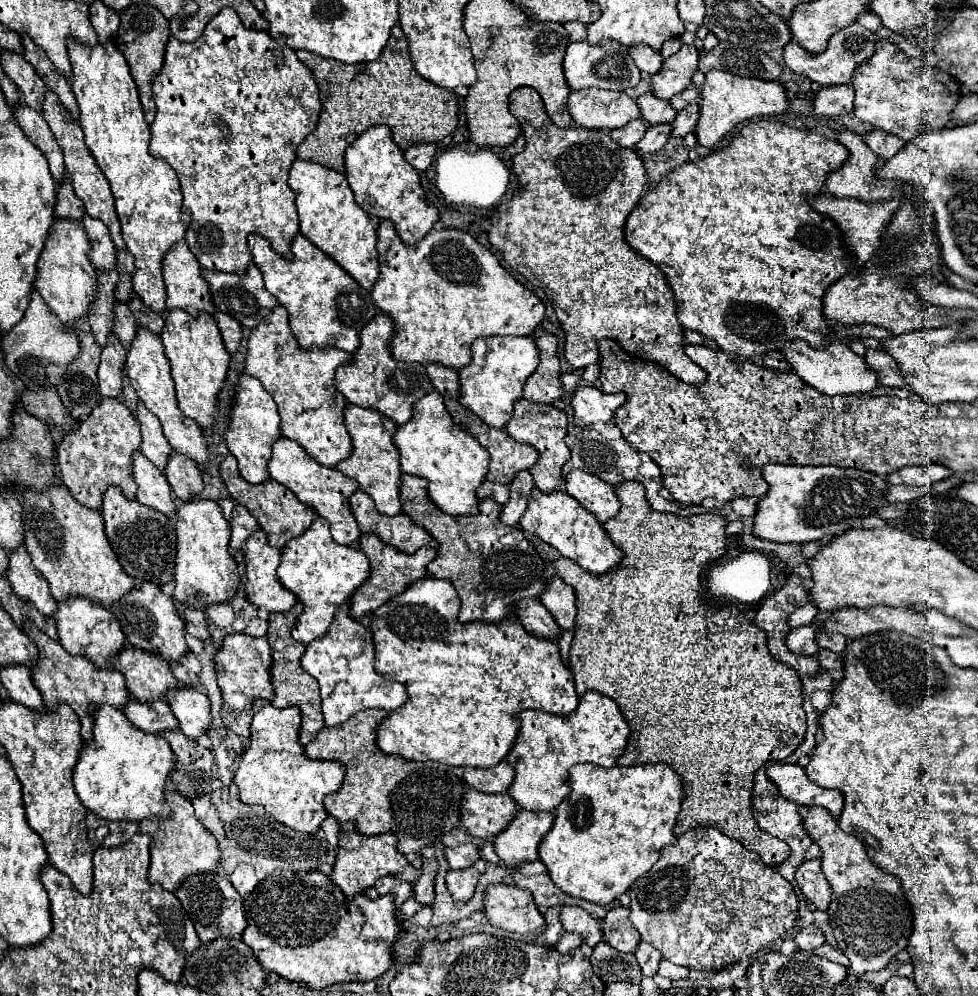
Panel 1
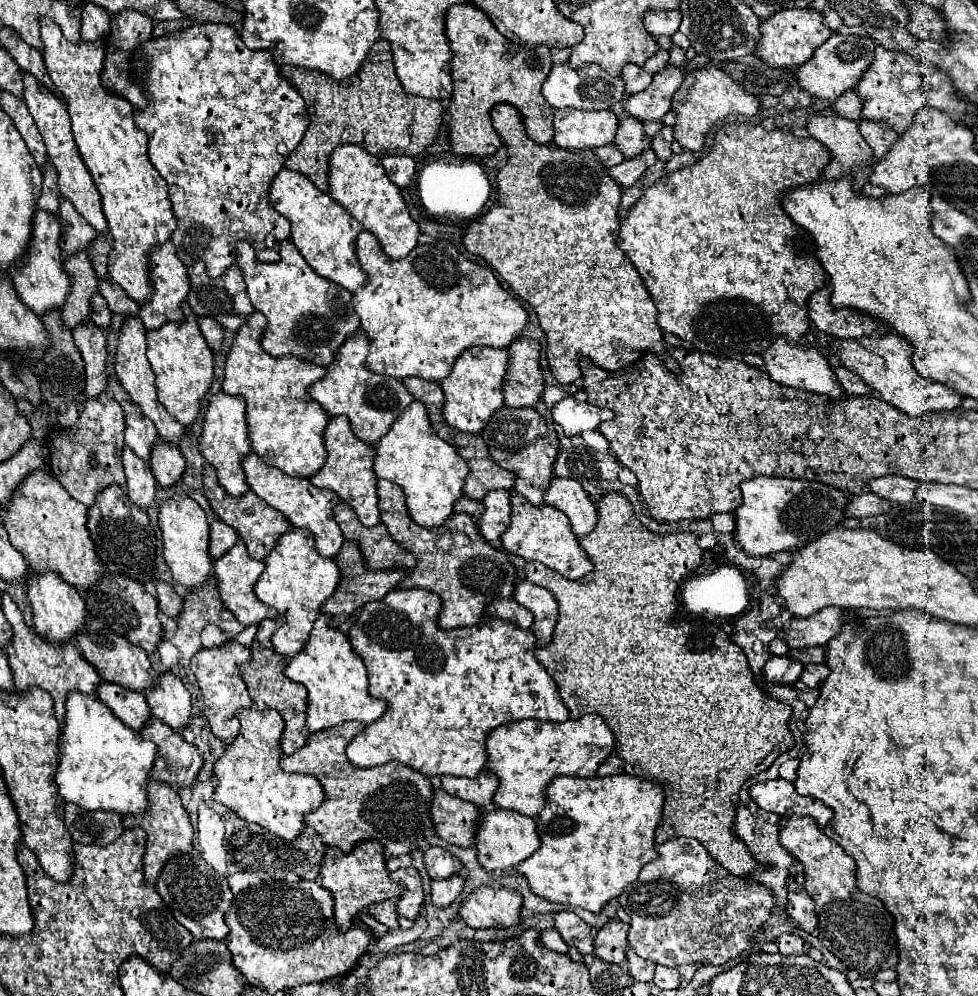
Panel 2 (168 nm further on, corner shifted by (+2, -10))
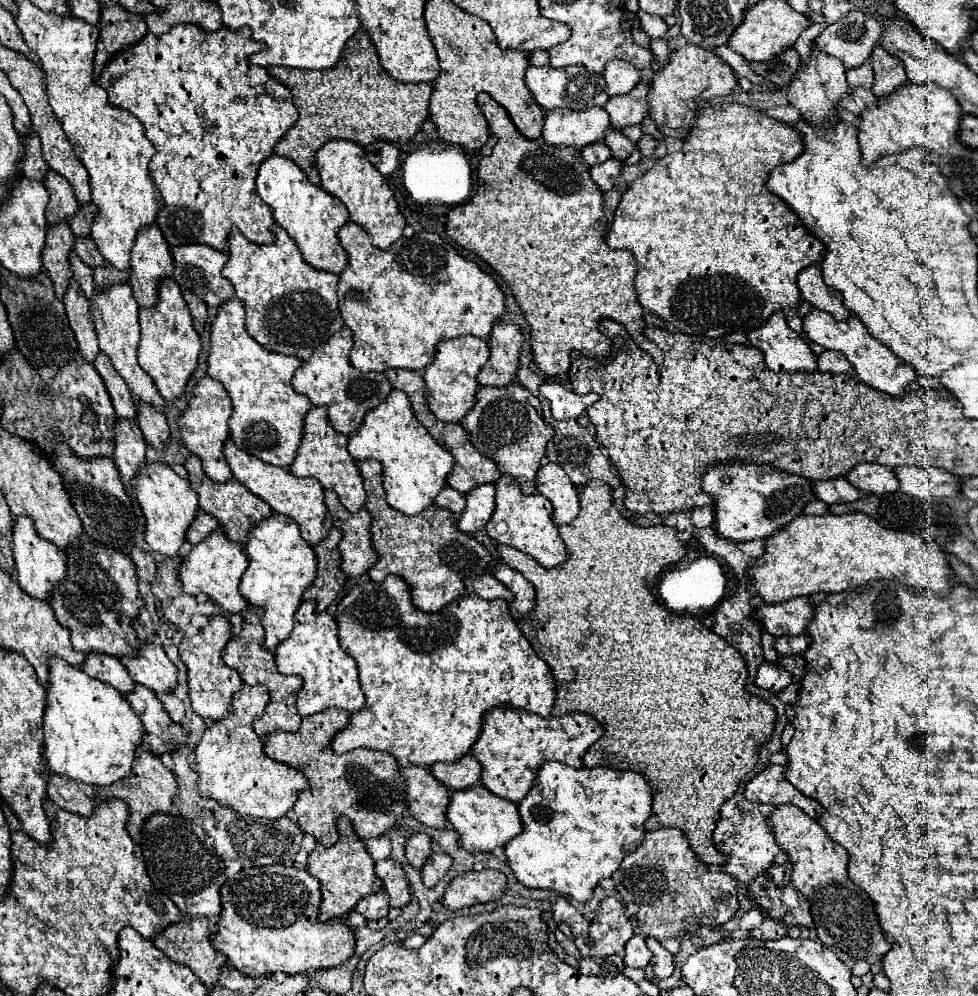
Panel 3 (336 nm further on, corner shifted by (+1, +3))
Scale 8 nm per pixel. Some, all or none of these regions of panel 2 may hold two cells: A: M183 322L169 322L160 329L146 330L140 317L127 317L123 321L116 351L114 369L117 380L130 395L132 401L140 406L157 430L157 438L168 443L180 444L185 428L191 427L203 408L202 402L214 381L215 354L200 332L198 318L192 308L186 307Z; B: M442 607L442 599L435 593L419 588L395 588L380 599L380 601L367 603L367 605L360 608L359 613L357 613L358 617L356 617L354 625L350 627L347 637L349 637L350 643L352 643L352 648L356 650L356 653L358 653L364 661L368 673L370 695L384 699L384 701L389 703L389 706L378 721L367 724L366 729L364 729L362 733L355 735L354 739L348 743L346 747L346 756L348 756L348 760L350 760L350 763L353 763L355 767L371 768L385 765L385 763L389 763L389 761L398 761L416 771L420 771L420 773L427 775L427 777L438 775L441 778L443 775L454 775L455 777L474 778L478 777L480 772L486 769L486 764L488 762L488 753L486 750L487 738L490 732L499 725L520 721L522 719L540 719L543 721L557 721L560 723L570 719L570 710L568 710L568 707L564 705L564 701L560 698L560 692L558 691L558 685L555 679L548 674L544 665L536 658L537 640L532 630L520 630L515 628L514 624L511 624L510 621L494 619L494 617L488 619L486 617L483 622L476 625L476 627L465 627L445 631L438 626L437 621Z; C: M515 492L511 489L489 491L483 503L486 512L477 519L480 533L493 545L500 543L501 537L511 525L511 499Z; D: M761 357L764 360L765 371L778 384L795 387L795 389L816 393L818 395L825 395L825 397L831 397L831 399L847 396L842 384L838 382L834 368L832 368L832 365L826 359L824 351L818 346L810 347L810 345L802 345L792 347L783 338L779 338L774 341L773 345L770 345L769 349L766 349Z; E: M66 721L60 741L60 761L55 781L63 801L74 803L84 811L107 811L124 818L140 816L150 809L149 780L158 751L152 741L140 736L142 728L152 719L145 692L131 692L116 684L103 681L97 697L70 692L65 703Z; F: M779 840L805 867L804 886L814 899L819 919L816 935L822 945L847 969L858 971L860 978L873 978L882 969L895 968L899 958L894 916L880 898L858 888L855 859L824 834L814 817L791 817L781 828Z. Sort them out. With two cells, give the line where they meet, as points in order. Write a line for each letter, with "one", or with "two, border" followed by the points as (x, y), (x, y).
A: two, border (147, 330), (145, 334), (145, 357), (154, 374), (158, 400), (165, 410), (185, 427)
B: one
C: one
D: one
E: two, border (96, 697), (125, 724), (139, 733)
F: one

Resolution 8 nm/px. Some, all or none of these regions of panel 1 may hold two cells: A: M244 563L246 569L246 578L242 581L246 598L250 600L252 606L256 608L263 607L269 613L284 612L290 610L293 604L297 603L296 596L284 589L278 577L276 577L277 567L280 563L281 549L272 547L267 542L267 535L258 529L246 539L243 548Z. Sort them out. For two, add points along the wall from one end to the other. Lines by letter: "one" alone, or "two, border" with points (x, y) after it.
A: one

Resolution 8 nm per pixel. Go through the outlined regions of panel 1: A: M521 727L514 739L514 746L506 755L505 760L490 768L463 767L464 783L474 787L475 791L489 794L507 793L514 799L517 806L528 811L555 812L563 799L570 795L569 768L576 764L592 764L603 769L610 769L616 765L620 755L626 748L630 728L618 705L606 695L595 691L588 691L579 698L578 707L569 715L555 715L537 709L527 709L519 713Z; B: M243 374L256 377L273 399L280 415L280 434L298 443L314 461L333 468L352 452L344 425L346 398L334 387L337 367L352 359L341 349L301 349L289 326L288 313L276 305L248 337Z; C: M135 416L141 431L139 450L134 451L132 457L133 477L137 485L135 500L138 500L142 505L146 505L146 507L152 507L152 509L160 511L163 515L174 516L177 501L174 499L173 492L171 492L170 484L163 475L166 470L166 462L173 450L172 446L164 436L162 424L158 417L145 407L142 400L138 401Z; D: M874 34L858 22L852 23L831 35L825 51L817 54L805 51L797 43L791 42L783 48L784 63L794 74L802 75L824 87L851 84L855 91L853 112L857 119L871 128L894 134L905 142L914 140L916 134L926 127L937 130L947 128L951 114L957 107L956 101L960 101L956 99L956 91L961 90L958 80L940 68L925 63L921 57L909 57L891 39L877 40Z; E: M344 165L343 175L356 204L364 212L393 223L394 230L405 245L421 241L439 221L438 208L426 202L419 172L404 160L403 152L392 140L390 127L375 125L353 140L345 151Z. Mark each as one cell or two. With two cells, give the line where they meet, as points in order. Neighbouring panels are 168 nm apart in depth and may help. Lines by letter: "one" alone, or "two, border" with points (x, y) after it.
A: two, border (505, 759), (514, 772), (513, 780), (507, 792)
B: one
C: two, border (139, 449), (150, 461), (162, 472)
D: two, border (876, 39), (873, 53), (853, 71), (850, 77), (851, 83)
E: one

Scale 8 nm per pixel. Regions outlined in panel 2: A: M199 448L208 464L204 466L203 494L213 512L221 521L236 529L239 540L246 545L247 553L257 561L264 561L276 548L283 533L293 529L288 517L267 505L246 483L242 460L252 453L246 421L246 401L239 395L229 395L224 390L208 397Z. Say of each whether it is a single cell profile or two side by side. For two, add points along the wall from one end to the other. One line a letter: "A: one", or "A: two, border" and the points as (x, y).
A: two, border (208, 464), (215, 469), (217, 482), (231, 495), (239, 496), (246, 490), (249, 490)

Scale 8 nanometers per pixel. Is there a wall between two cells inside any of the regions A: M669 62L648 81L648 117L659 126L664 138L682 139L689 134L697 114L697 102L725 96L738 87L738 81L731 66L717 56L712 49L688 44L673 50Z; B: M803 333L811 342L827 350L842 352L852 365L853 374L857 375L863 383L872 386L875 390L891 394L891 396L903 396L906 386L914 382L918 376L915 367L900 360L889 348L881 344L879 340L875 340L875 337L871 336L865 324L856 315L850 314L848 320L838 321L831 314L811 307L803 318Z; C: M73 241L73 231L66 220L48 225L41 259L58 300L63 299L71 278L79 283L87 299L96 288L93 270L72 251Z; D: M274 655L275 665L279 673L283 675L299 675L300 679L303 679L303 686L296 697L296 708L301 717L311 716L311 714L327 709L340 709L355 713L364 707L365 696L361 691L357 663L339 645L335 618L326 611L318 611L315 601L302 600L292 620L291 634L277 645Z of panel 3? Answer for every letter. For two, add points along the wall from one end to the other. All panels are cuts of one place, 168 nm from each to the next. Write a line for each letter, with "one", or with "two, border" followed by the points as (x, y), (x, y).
A: one
B: one
C: two, border (72, 251), (67, 254), (72, 277)
D: one

